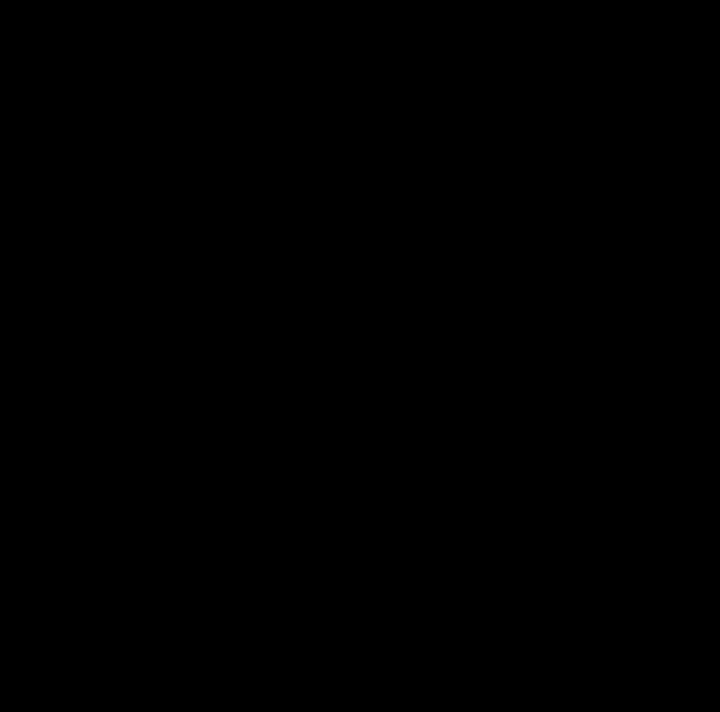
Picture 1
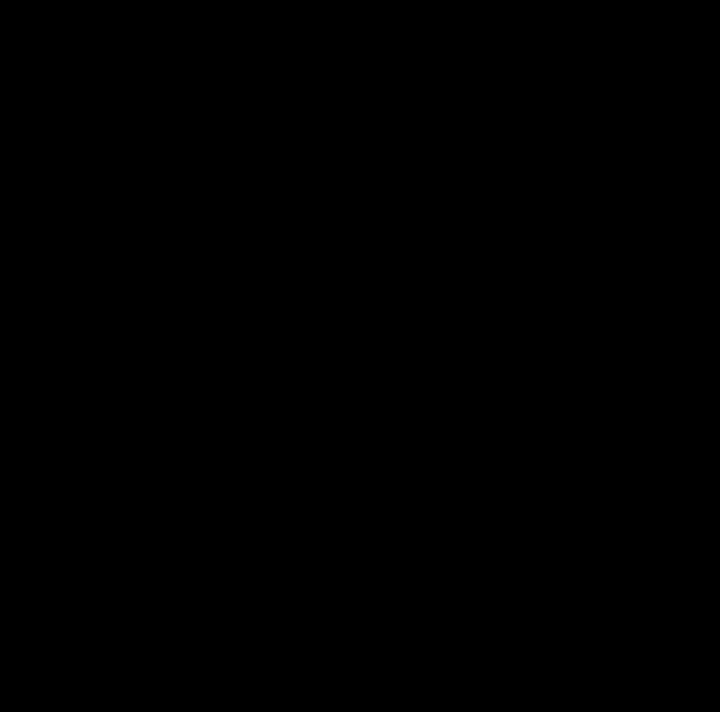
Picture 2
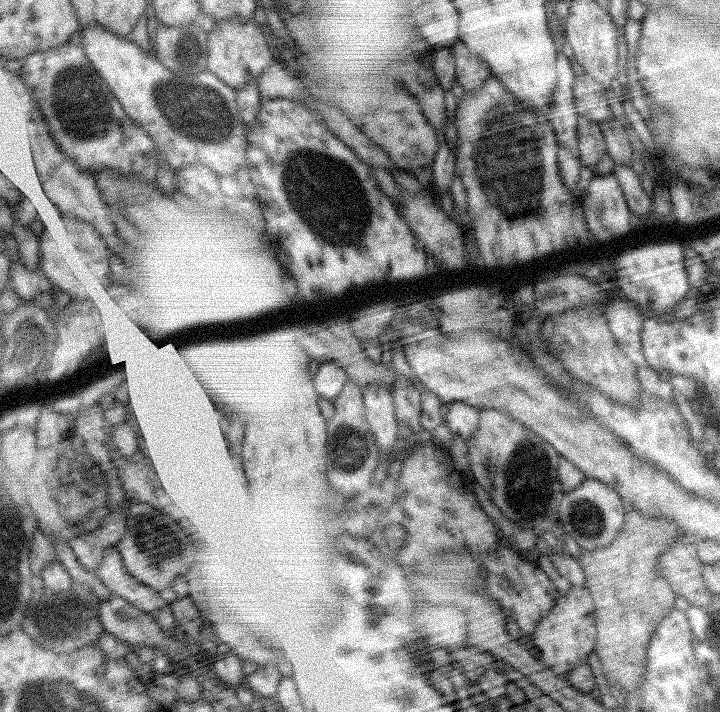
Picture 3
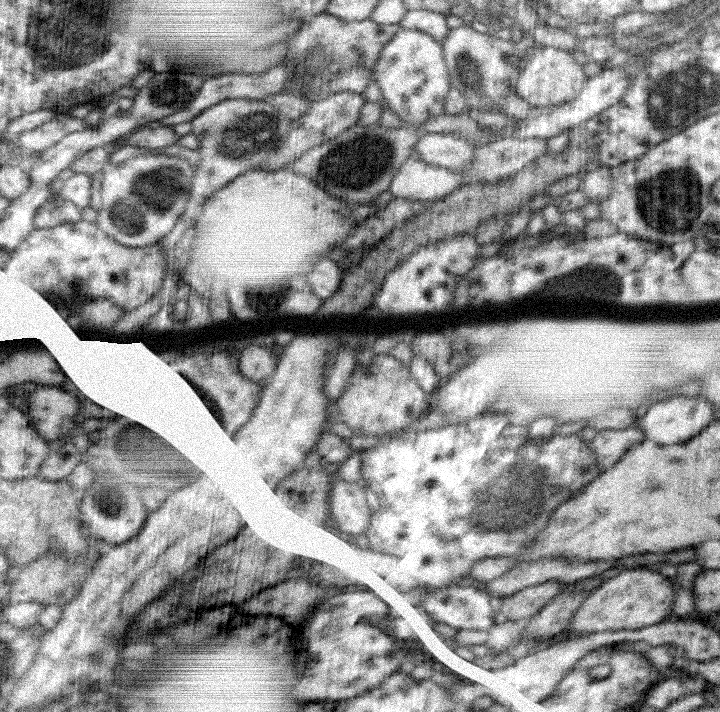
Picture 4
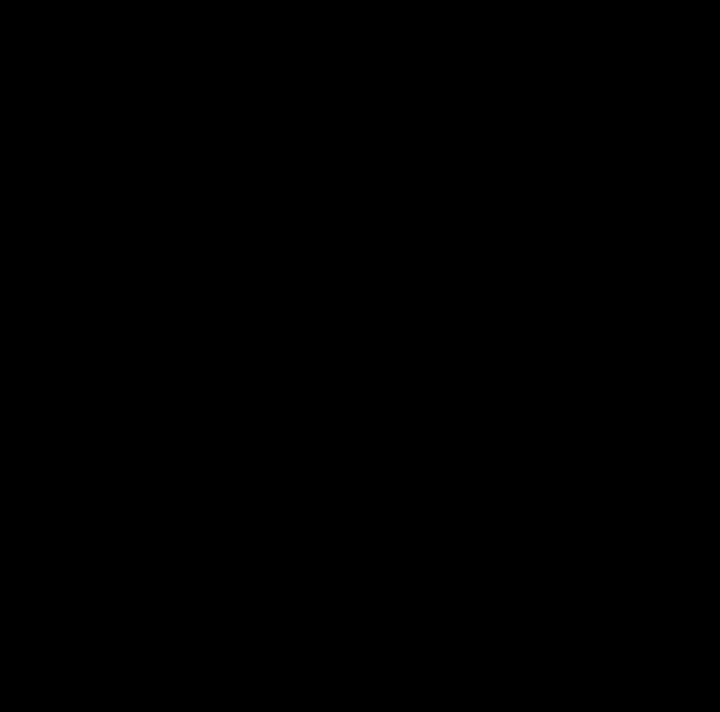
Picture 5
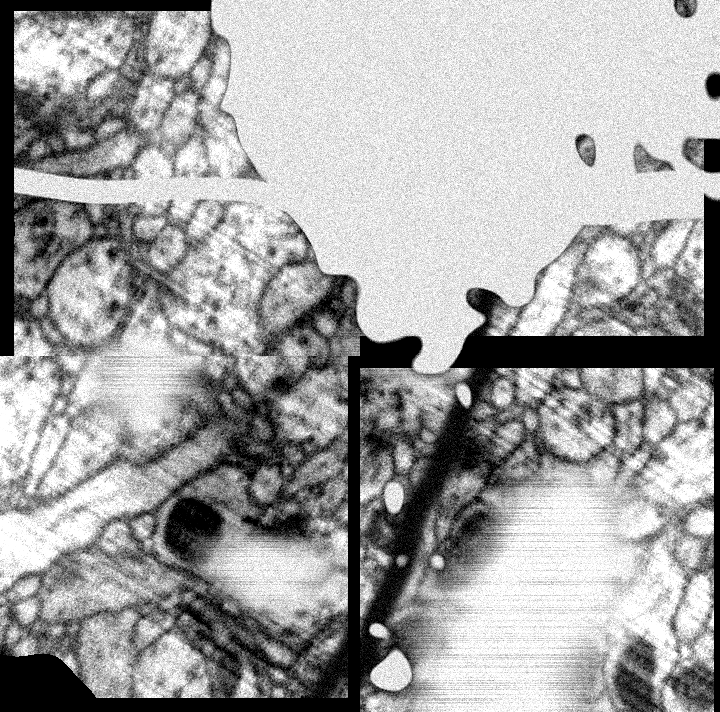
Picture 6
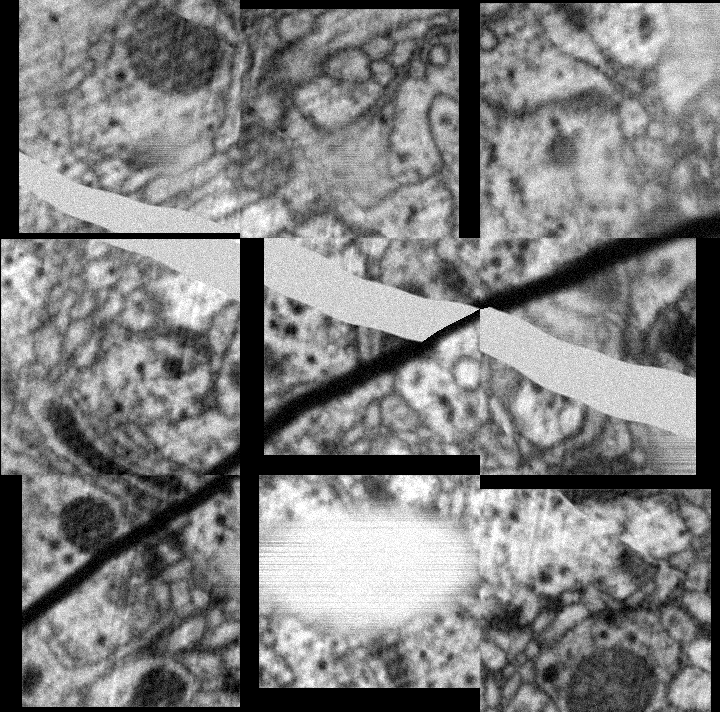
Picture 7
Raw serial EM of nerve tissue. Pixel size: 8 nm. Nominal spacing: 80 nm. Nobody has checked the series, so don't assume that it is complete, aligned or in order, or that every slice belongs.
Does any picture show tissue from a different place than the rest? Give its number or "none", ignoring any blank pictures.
7

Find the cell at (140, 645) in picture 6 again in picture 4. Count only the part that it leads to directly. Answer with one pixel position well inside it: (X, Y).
(58, 463)

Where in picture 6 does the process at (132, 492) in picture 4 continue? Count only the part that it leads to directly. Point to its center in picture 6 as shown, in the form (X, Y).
(117, 541)

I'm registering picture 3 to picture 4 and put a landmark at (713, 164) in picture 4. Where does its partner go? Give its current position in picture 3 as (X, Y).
(149, 68)

